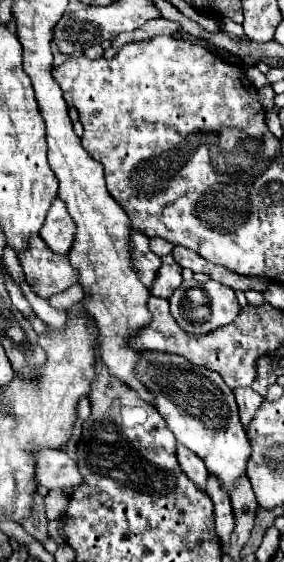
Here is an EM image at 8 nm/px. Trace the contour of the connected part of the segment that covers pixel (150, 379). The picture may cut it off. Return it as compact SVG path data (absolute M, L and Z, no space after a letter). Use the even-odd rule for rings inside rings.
M144 351L140 357L140 363L136 367L138 379L156 395L156 409L164 417L168 429L176 435L178 443L188 447L192 453L196 453L204 463L210 475L214 475L226 493L232 493L238 479L246 473L246 465L250 459L250 441L246 439L246 431L238 417L238 405L234 399L232 389L222 381L222 377L214 371L200 369L198 365L186 361L184 357L160 353L160 351Z

